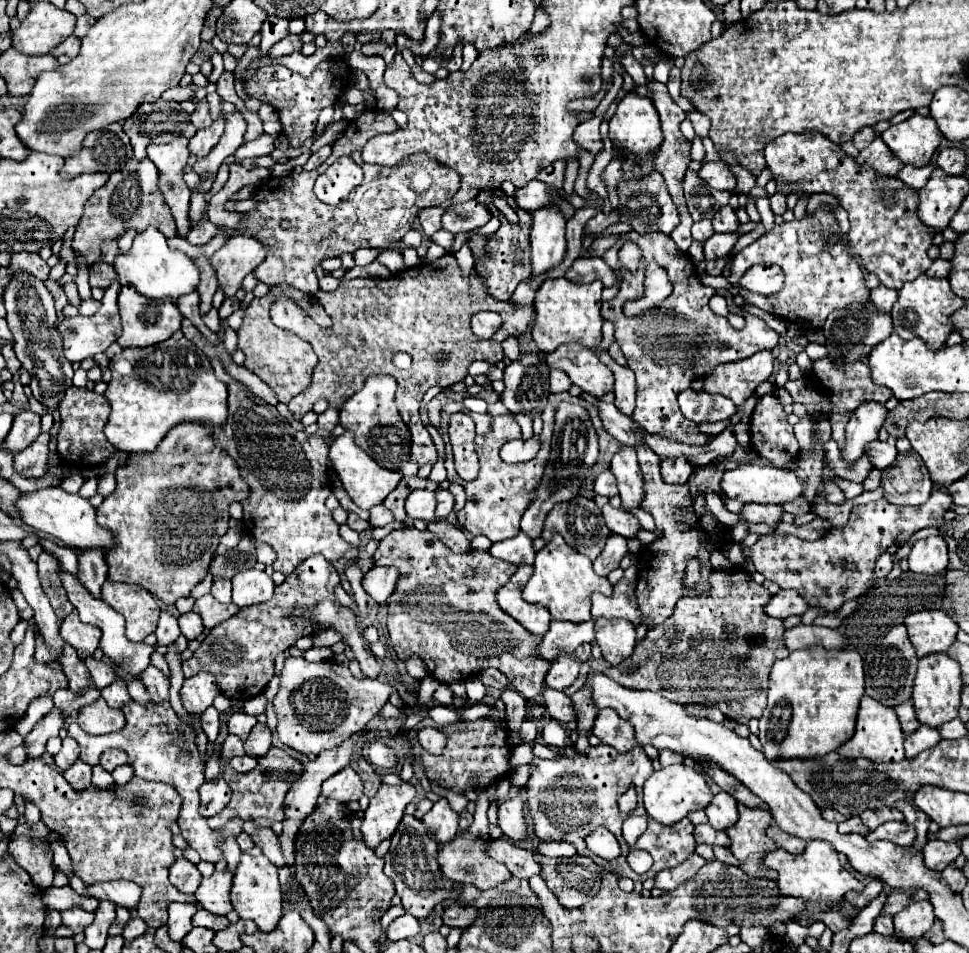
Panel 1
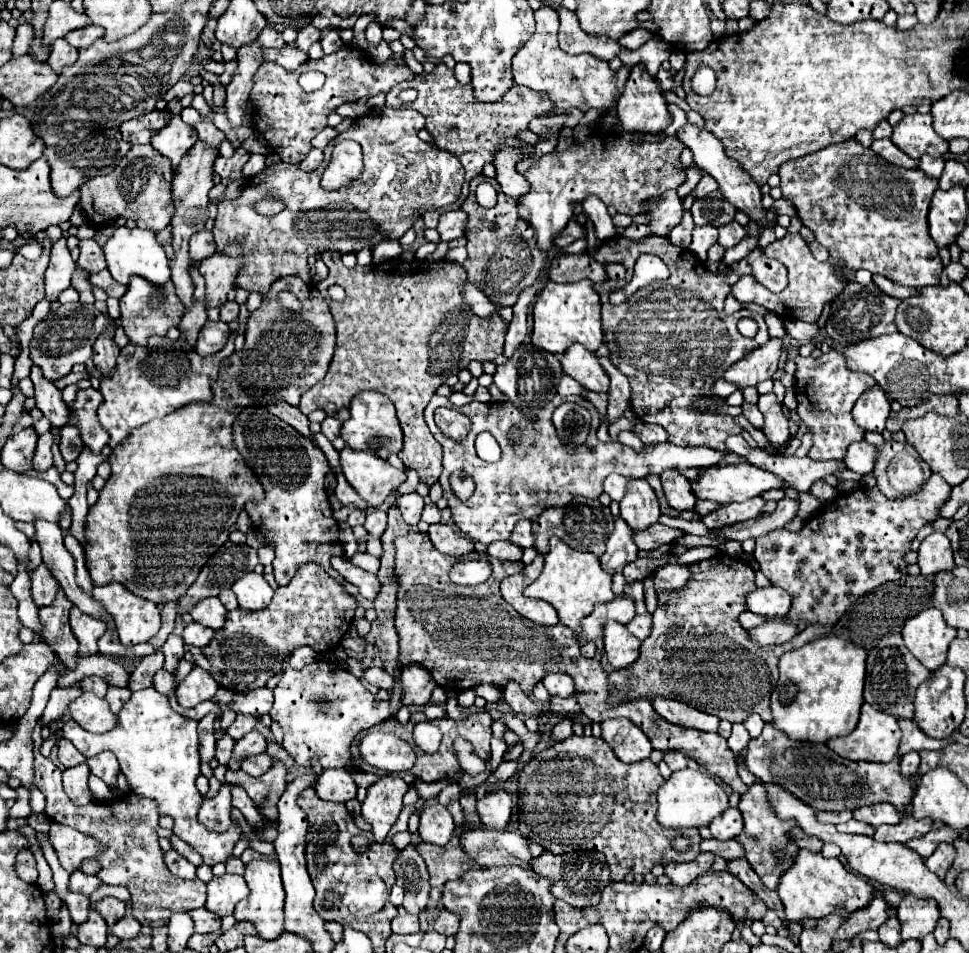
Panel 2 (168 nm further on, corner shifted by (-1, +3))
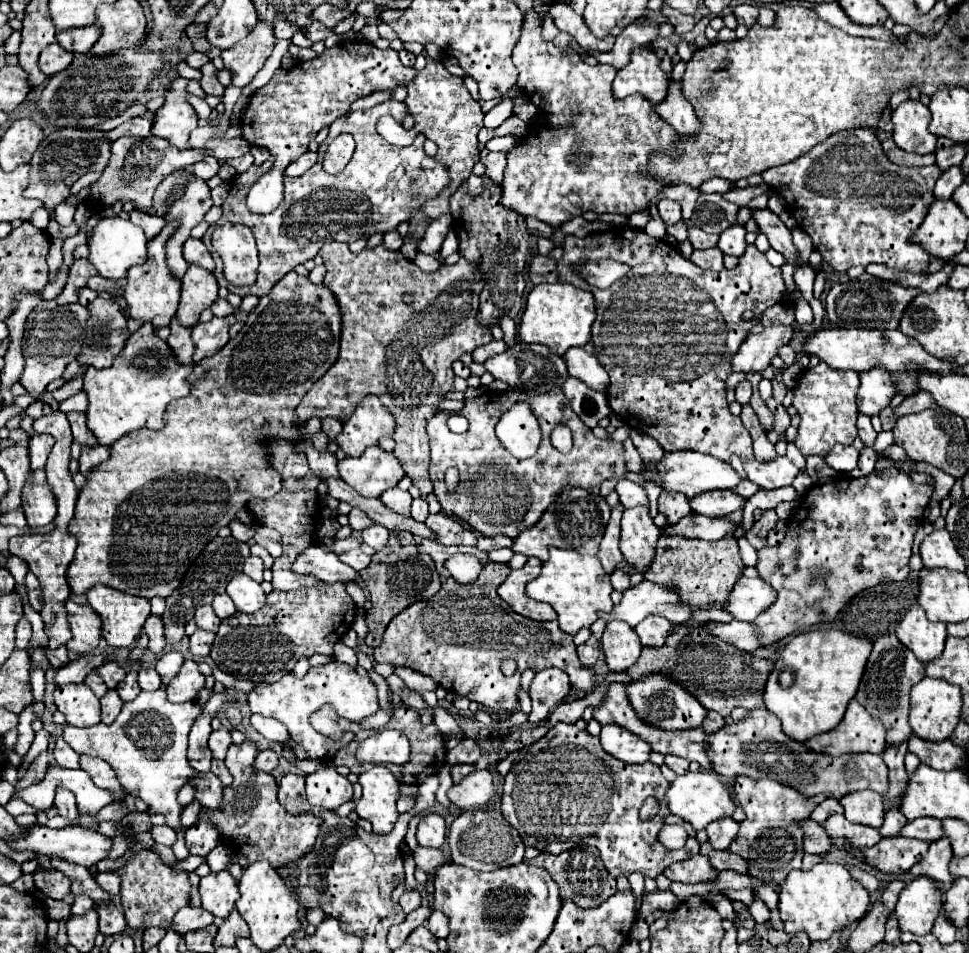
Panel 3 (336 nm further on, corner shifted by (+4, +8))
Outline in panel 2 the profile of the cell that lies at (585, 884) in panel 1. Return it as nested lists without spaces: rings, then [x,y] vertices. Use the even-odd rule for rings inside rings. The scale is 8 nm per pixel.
[[[575,850],[575,852],[567,852],[561,856],[555,856],[551,852],[543,852],[539,858],[531,860],[531,868],[553,880],[551,892],[555,898],[565,900],[569,906],[573,908],[587,908],[587,906],[597,906],[601,900],[601,892],[607,884],[611,884],[611,876],[609,876],[609,868],[605,862],[605,856],[601,852],[583,852],[583,850]]]

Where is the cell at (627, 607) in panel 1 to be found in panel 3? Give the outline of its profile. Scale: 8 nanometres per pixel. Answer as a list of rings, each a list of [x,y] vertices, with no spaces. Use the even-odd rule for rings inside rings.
[[[650,615],[642,623],[638,623],[638,627],[634,627],[634,631],[638,633],[642,645],[660,647],[666,643],[666,635],[672,631],[672,623],[666,621],[664,617]]]

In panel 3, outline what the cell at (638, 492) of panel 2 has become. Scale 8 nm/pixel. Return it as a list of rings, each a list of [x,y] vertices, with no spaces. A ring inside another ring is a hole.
[[[648,507],[624,509],[620,549],[624,559],[636,569],[646,567],[654,559],[660,529],[654,525]]]

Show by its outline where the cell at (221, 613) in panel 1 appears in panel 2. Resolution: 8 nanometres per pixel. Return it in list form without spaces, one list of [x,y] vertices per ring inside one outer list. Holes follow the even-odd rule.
[[[205,598],[191,610],[191,616],[193,616],[195,622],[199,622],[199,624],[203,624],[207,628],[219,630],[225,624],[227,610],[223,608],[219,598]]]

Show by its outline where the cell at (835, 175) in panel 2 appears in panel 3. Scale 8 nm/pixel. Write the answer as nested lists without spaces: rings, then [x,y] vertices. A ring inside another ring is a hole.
[[[854,129],[852,133],[840,131],[798,159],[764,171],[762,179],[784,197],[786,209],[794,215],[798,227],[812,237],[816,251],[820,251],[822,259],[836,271],[848,271],[854,265],[866,267],[870,263],[882,263],[886,267],[922,275],[928,273],[930,255],[922,249],[922,245],[910,241],[910,237],[928,213],[934,199],[932,189],[940,173],[942,171],[936,165],[902,167],[892,163],[880,149],[880,141],[872,129]]]

